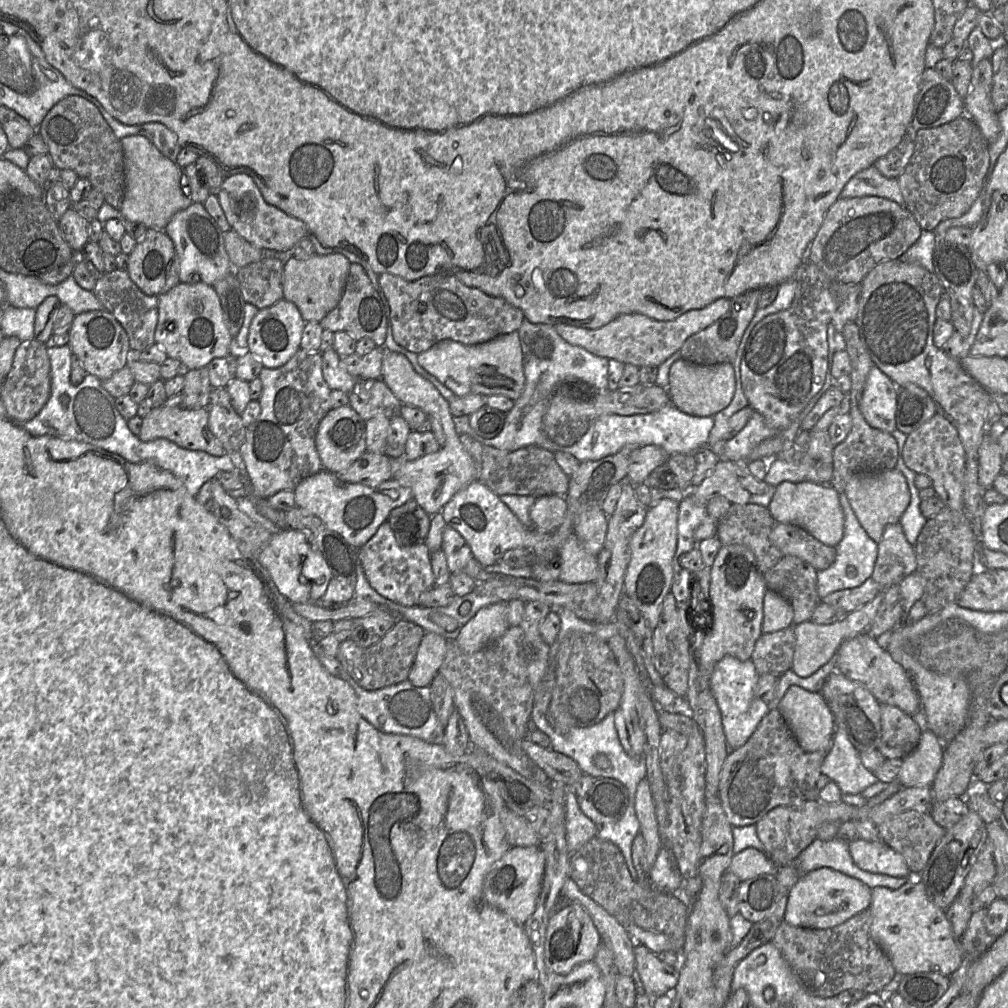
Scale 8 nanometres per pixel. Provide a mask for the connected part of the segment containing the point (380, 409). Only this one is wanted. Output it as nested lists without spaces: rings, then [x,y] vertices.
[[[360,378],[349,394],[349,405],[367,421],[375,417],[392,419],[400,416],[403,404],[383,379]]]

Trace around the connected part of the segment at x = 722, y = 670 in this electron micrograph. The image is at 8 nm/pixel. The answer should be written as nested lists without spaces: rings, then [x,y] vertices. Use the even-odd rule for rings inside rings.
[[[726,655],[714,667],[710,687],[721,712],[722,726],[729,750],[735,750],[744,745],[770,710],[768,703],[755,697],[759,677],[751,658],[741,661],[734,656]]]

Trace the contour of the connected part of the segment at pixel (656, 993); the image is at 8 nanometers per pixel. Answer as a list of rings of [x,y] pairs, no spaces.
[[[635,943],[634,954],[638,992],[643,991],[652,998],[672,994],[678,982],[679,971],[663,962],[641,943]]]

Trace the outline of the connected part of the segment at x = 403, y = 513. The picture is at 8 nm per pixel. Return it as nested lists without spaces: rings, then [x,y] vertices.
[[[414,500],[392,509],[388,523],[401,546],[424,544],[430,529],[429,516]]]

